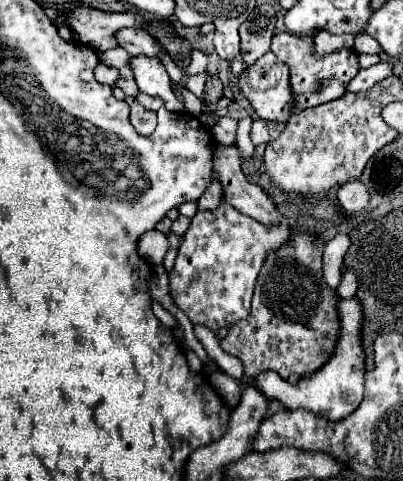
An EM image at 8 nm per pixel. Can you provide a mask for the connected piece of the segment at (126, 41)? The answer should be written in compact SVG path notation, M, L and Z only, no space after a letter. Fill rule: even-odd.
M122 29L120 33L116 33L116 39L118 39L120 47L126 49L132 57L144 55L144 57L158 59L160 53L162 53L162 49L158 45L158 39L152 37L144 29Z

